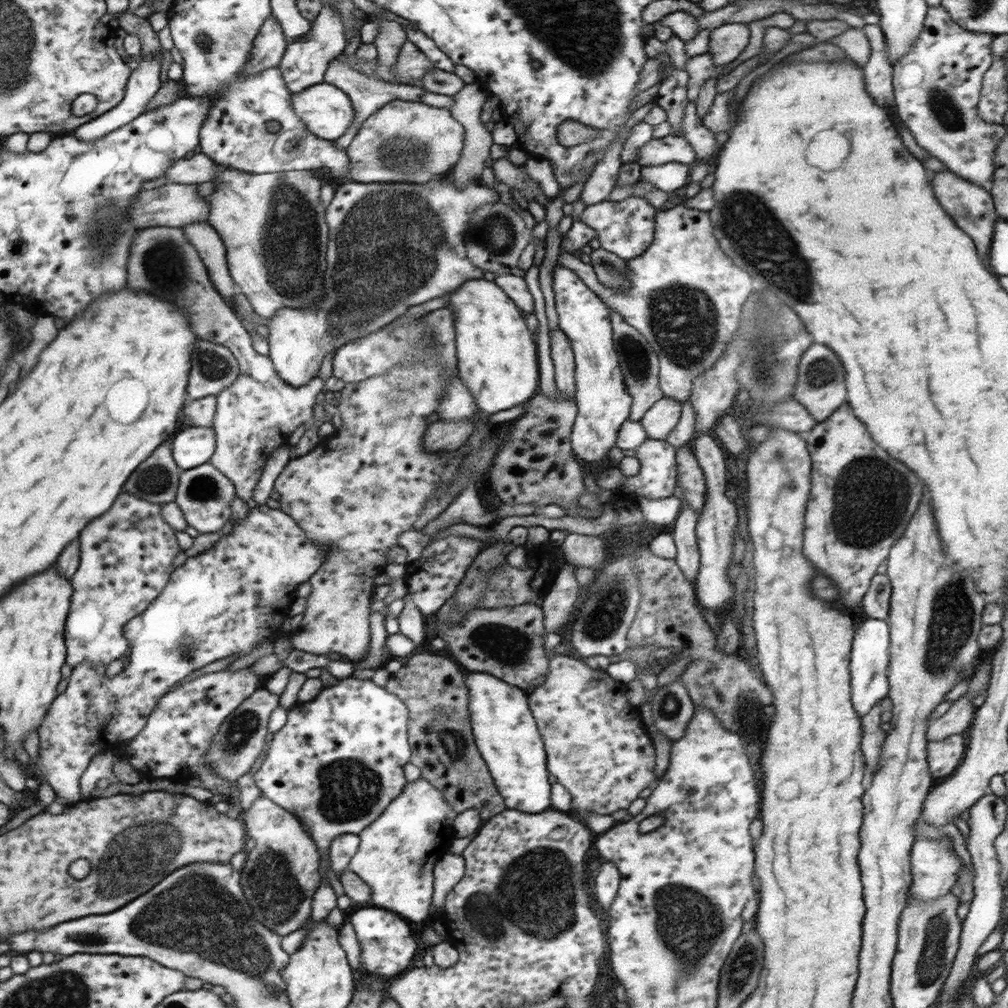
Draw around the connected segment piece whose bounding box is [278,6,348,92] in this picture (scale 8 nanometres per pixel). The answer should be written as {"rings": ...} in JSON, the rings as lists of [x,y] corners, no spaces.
{"rings":[[[324,6],[312,20],[310,30],[299,42],[288,44],[278,67],[282,69],[284,81],[291,92],[302,92],[304,88],[324,83],[325,72],[330,61],[342,54],[346,46],[345,24],[334,6]]]}

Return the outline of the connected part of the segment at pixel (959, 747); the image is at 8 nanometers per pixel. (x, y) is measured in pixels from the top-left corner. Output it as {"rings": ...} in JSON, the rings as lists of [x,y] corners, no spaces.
{"rings":[[[956,734],[942,741],[928,742],[928,768],[935,778],[950,777],[967,750],[967,736]]]}

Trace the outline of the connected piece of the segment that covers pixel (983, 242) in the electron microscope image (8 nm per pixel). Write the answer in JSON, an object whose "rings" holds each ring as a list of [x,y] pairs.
{"rings":[[[950,170],[936,172],[934,176],[934,192],[936,192],[936,198],[940,202],[940,206],[954,218],[954,222],[974,240],[977,252],[981,256],[981,261],[984,265],[988,265],[989,251],[991,241],[994,233],[994,225],[999,216],[995,211],[995,204],[990,192],[986,189],[982,190],[978,184],[970,182],[970,180],[964,180],[957,174]]]}

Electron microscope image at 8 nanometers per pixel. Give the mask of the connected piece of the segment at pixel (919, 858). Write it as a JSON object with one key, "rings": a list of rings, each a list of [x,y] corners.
{"rings":[[[922,836],[915,837],[911,851],[913,881],[908,892],[914,900],[930,902],[938,896],[944,896],[958,880],[964,863],[950,844]]]}

